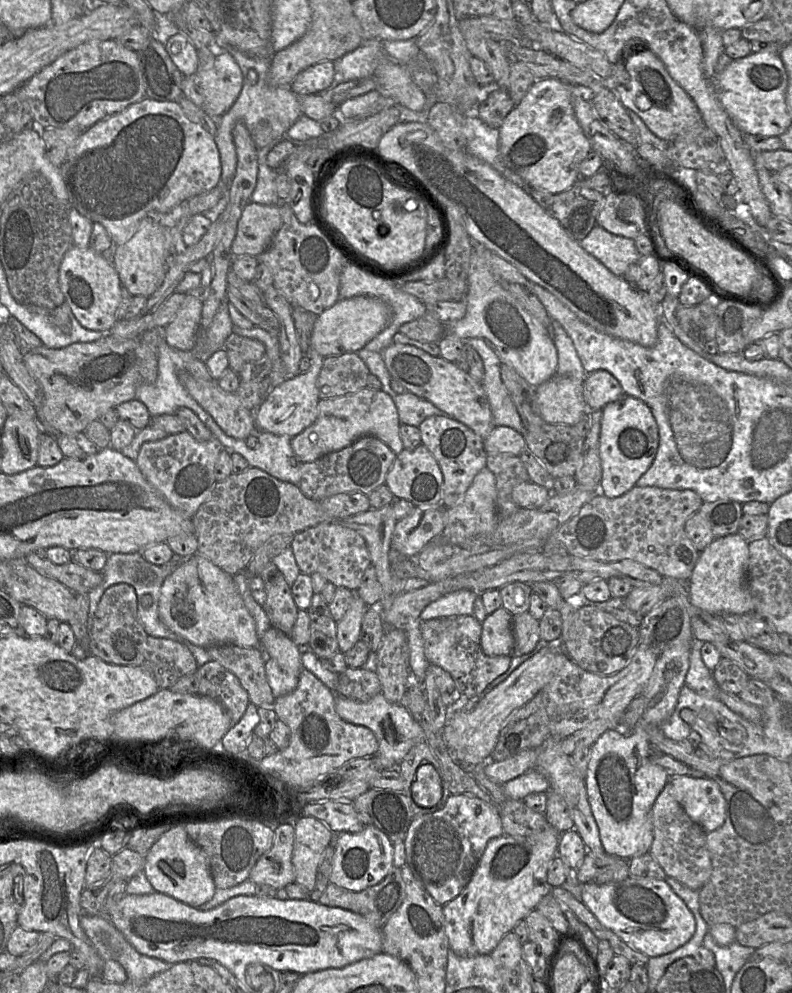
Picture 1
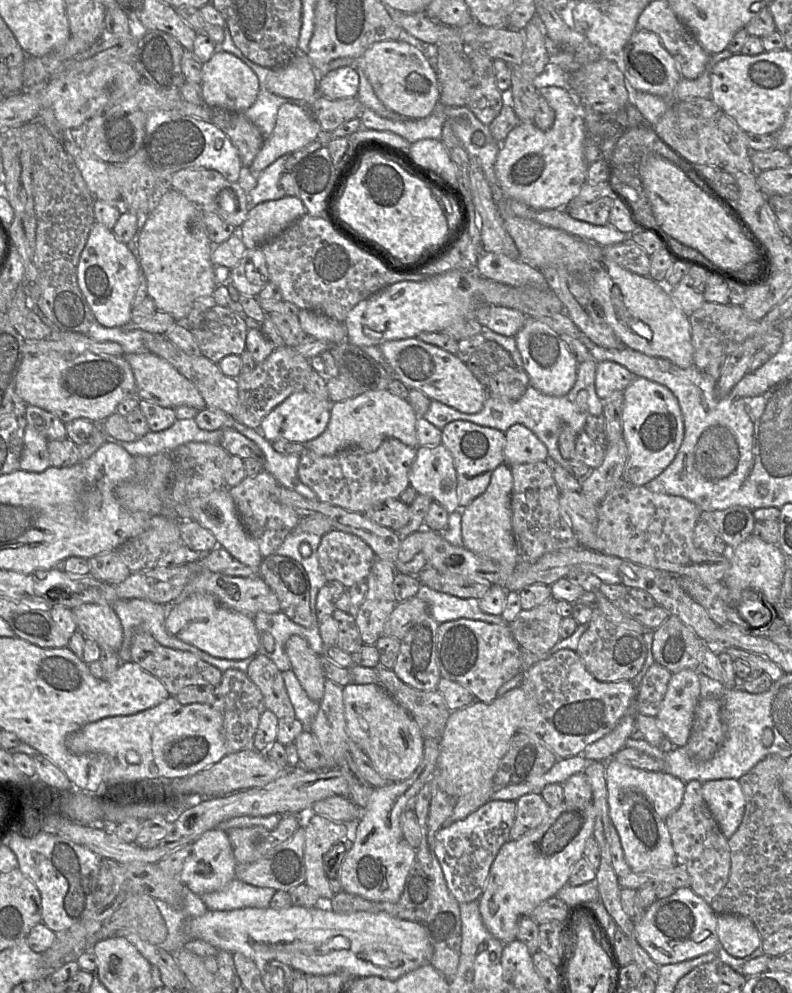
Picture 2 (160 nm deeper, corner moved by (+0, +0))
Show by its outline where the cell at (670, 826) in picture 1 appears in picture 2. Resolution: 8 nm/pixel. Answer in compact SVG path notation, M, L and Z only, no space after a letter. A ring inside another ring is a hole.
M686 783L679 808L665 820L676 855L676 864L684 866L690 876L690 888L709 905L729 880L731 856L728 839L721 832L701 793L702 783Z

